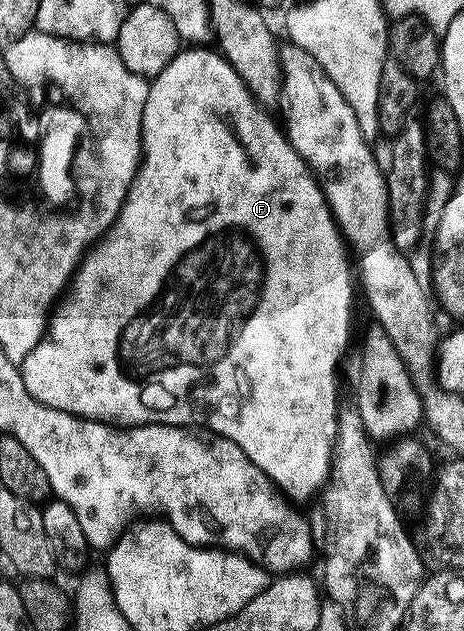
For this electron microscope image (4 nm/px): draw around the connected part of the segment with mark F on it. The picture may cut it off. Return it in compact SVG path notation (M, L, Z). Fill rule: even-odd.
M181 49L177 56L168 63L157 75L152 76L147 93L147 105L143 105L143 125L141 126L141 164L135 173L127 197L123 201L121 211L118 212L114 222L103 235L103 241L97 241L88 248L87 254L82 258L71 282L64 292L61 304L58 302L52 308L47 319L47 334L36 343L27 353L27 357L20 363L21 376L25 382L27 393L35 397L40 403L48 403L50 407L77 415L81 419L95 419L99 423L116 425L122 429L137 427L146 423L168 423L170 421L184 421L189 425L201 425L206 423L208 430L215 435L222 435L239 445L247 457L251 457L263 469L270 479L273 480L286 494L292 498L309 499L313 494L316 496L319 489L324 488L328 478L329 460L331 458L331 442L336 435L336 412L335 395L337 393L337 361L341 357L345 340L349 337L349 307L353 303L353 287L355 291L355 279L349 276L351 271L351 259L345 256L347 252L343 236L337 226L337 220L333 218L333 212L329 209L329 203L325 194L321 191L321 185L317 182L317 176L309 170L309 164L303 156L289 143L289 136L284 130L273 131L277 123L268 115L266 108L258 103L255 96L247 89L245 82L235 73L235 69L225 60L225 56L216 50L209 49Z

